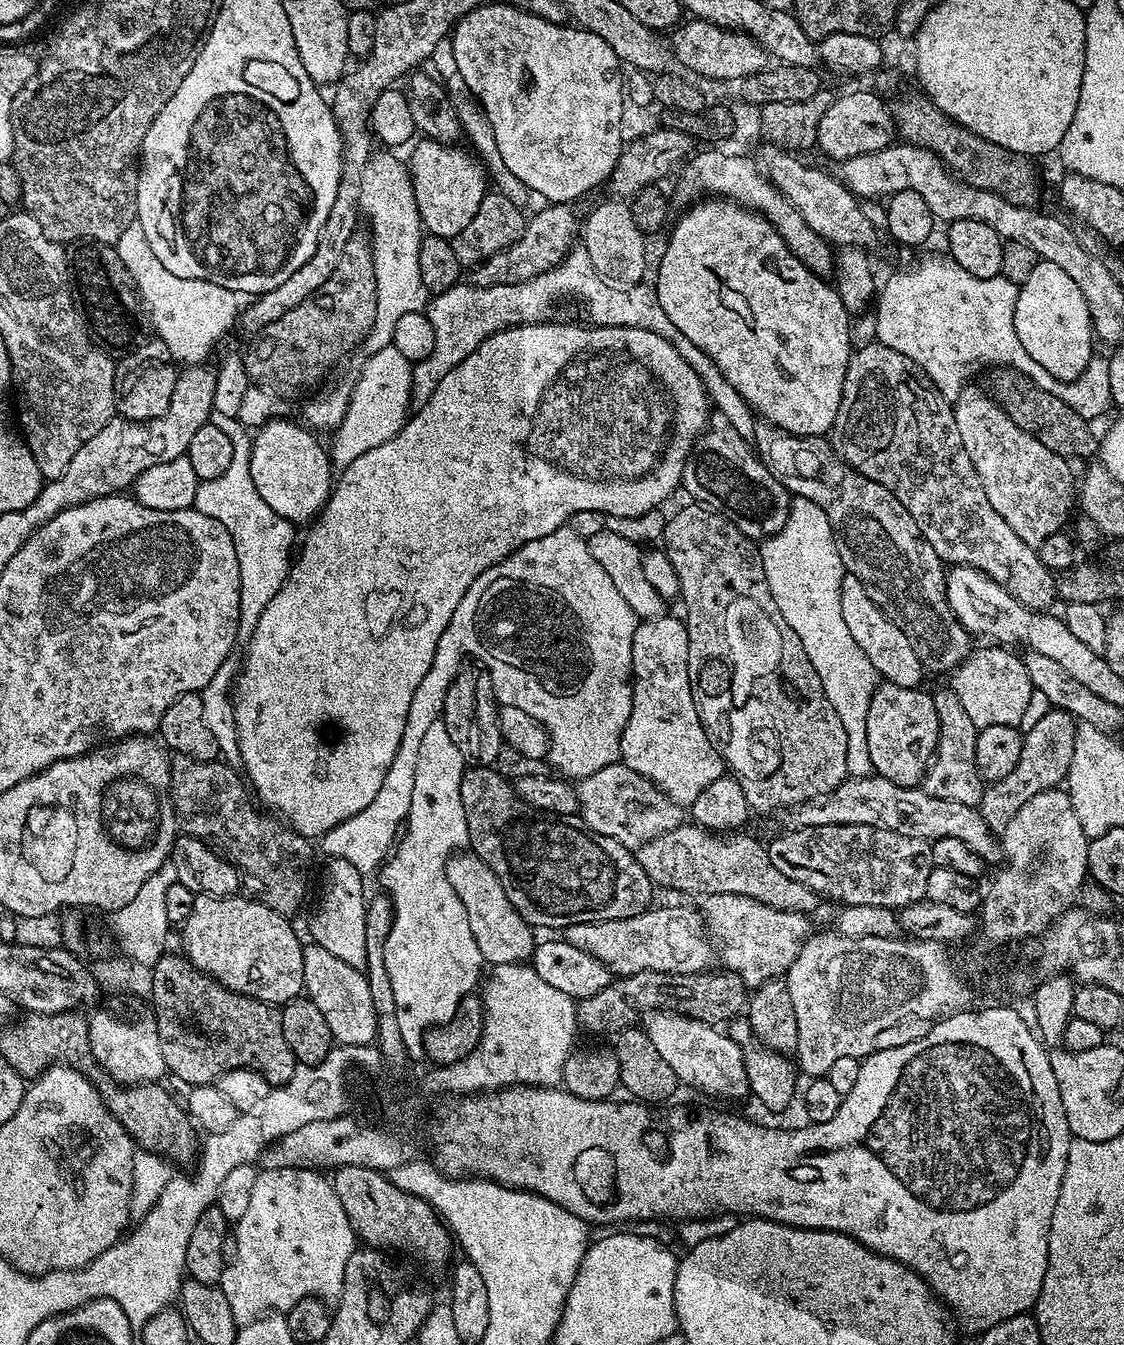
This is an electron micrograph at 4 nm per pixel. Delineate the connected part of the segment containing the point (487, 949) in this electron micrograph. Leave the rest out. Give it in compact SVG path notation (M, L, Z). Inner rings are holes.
M460 850L448 860L446 876L450 878L450 886L454 886L454 894L458 894L466 910L474 942L478 942L478 950L482 950L485 965L523 964L531 961L532 951L538 943L538 936L535 936L537 933L533 925L525 922L522 914L514 910L514 902L506 898L506 890L502 890L498 874L494 874L494 870L490 870L490 866L486 866L486 862L482 862L482 858L475 852Z

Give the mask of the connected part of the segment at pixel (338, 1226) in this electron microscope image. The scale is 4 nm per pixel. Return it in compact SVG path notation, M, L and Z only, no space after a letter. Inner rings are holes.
M266 1168L258 1171L258 1182L254 1182L246 1214L235 1221L234 1248L235 1244L236 1253L233 1256L231 1253L230 1262L225 1263L218 1287L226 1294L237 1325L241 1325L265 1314L287 1313L296 1301L309 1295L325 1302L339 1297L344 1288L346 1262L350 1262L350 1254L358 1247L358 1237L327 1175L310 1168Z

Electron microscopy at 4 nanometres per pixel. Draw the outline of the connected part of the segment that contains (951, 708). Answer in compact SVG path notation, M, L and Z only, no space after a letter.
M951 687L935 689L932 692L932 701L934 710L938 710L940 733L936 754L932 757L932 763L929 764L922 781L924 792L934 798L946 798L950 802L979 805L986 784L980 779L974 758L978 729L974 722L970 722L966 710L962 710L962 702L958 702L958 694L954 694Z

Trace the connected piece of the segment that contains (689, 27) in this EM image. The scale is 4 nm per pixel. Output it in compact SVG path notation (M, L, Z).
M688 18L688 21L677 23L670 32L670 47L678 65L688 74L694 72L708 80L736 80L742 82L769 67L770 57L763 46L745 32L735 32L733 28L723 28L705 20Z

